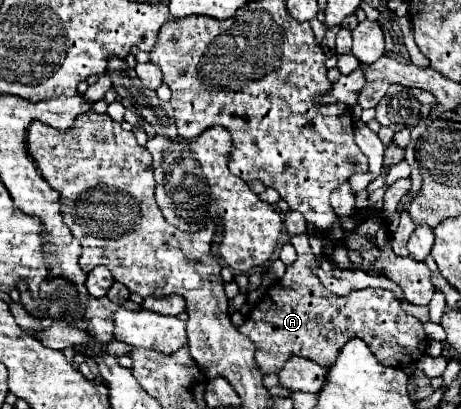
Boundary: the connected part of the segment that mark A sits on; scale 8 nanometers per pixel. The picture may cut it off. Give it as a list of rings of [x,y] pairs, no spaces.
[[[316,276],[316,284],[306,288],[288,288],[274,282],[260,302],[266,306],[256,308],[240,326],[240,332],[256,344],[256,364],[264,374],[280,372],[290,356],[304,356],[328,366],[334,362],[342,342],[354,336],[362,338],[384,366],[404,368],[426,354],[428,338],[422,322],[406,314],[390,290],[364,288],[352,290],[348,296],[336,296]]]

